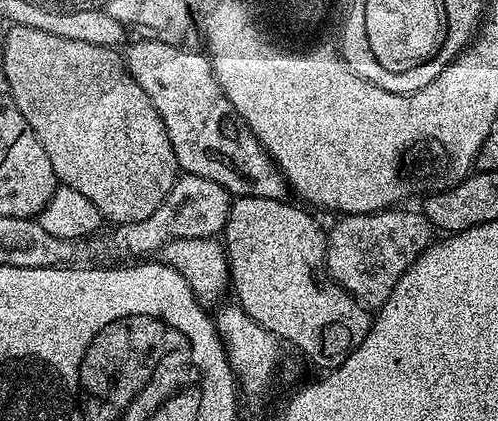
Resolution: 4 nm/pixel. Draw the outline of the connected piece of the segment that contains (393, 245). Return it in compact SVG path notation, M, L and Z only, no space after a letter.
M386 209L372 211L370 215L341 215L333 228L328 228L325 241L325 270L337 283L363 307L380 309L388 301L399 277L420 257L435 239L435 228L420 210Z

